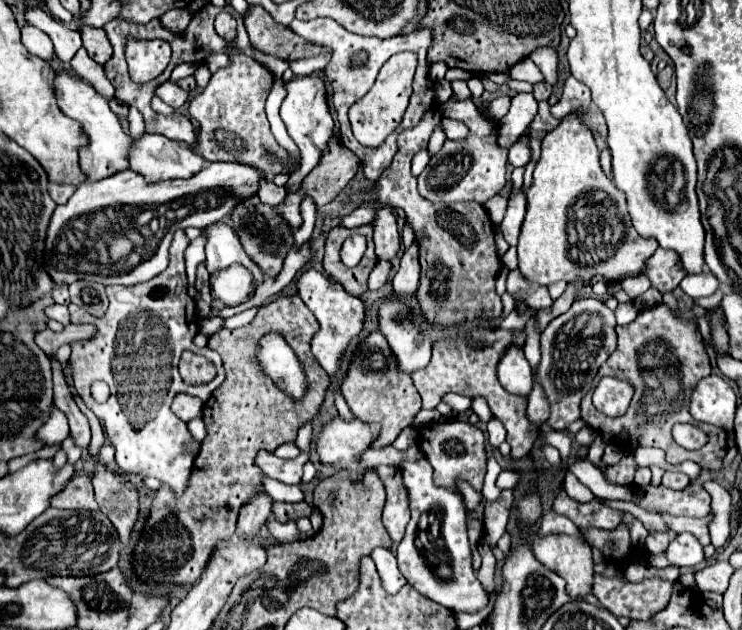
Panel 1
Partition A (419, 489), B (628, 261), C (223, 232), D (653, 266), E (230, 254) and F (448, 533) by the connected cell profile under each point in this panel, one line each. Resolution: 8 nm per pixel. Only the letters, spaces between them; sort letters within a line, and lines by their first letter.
A F
B
C E
D

